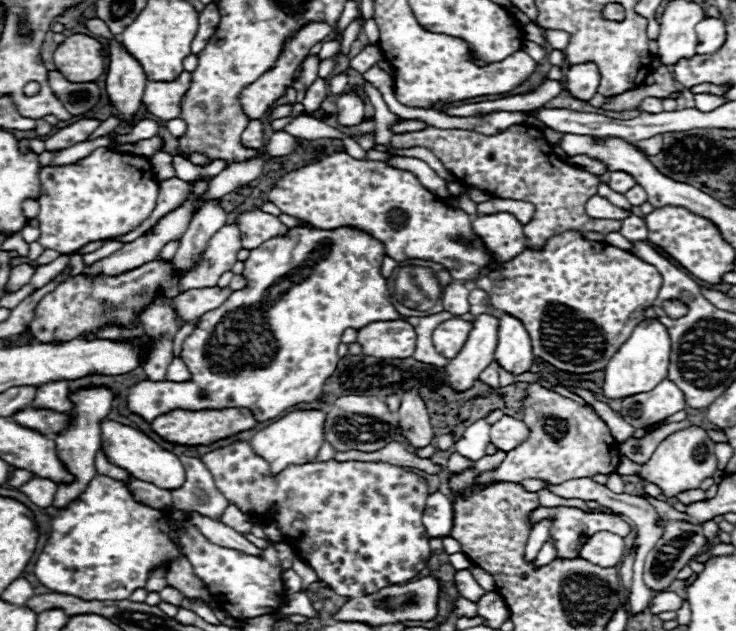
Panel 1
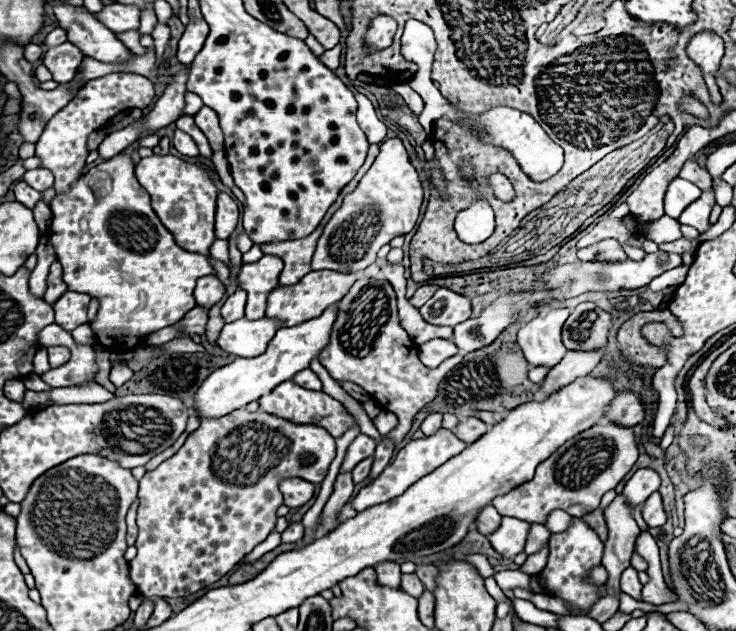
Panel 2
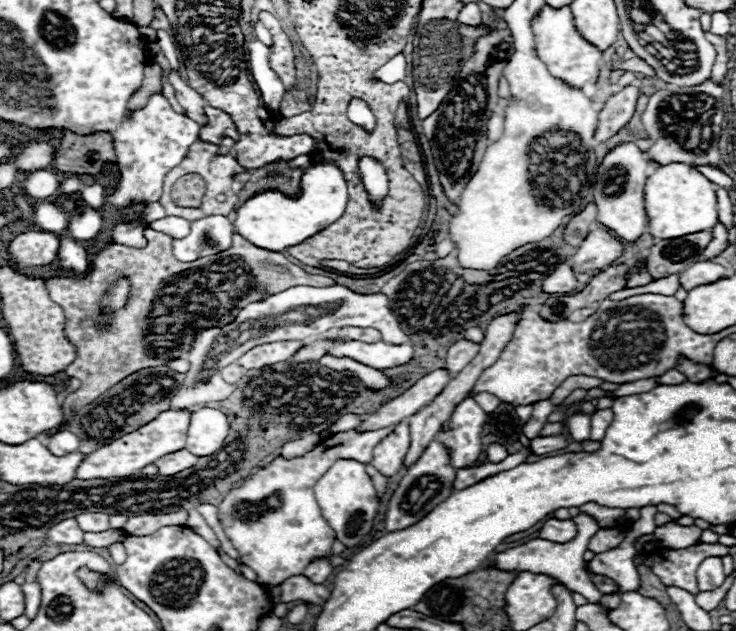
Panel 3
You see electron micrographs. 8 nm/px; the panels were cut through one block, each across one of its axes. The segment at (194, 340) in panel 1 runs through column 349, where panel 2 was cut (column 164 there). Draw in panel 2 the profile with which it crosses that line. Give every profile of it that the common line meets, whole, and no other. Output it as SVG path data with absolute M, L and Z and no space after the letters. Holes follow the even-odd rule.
M118 154L86 172L68 194L60 194L50 202L52 220L48 226L48 240L52 242L60 264L64 266L64 282L72 292L86 292L100 300L96 318L90 328L100 346L110 352L134 350L146 336L176 324L196 306L194 286L200 276L214 274L208 256L182 250L176 246L172 234L160 224L150 206L150 196L134 176L130 156Z

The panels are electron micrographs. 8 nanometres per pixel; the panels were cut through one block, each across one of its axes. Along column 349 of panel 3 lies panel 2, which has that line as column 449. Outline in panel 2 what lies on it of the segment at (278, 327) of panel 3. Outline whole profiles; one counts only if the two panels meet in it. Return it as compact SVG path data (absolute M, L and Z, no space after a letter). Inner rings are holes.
M440 288L422 308L420 314L426 322L434 326L454 327L471 317L472 305L470 298L456 294L448 288Z

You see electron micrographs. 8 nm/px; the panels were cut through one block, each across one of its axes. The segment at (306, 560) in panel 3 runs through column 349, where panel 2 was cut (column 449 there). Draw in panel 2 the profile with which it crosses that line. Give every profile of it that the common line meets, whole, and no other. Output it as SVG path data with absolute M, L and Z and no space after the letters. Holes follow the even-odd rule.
M438 430L436 434L428 436L428 438L420 438L420 440L410 440L398 454L396 458L384 468L384 472L374 480L370 482L368 486L364 486L352 500L354 508L358 512L370 508L370 506L376 506L376 504L382 504L382 502L388 502L390 498L396 498L398 494L402 494L404 490L408 490L418 478L430 474L430 470L442 466L442 462L448 462L450 458L454 458L454 454L460 454L468 444L458 440L456 434L452 434L450 430Z

